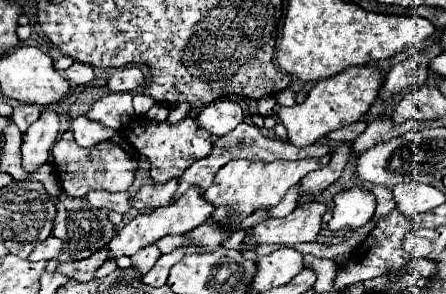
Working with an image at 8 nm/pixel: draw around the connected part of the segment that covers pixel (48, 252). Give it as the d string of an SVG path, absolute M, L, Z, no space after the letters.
M50 236L48 240L44 240L32 254L30 254L30 260L52 260L56 258L60 252L62 252L62 244L60 238L56 236Z

